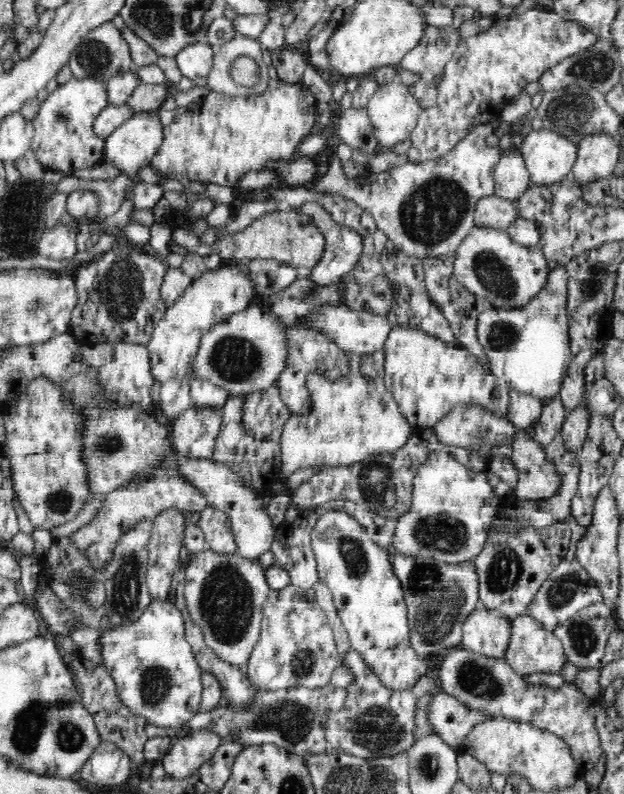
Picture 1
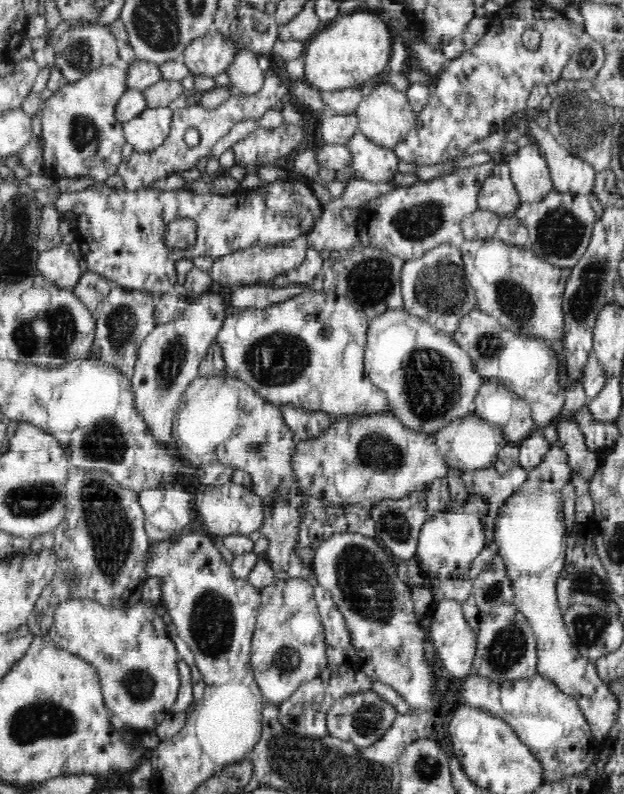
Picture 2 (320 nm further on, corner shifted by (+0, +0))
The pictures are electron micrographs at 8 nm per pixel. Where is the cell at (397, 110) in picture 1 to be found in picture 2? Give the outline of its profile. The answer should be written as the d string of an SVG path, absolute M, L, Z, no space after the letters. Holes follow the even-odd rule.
M389 83L375 84L370 94L360 102L355 114L358 117L359 129L364 136L393 151L412 130L417 118L417 112L408 102L407 91L398 90Z

